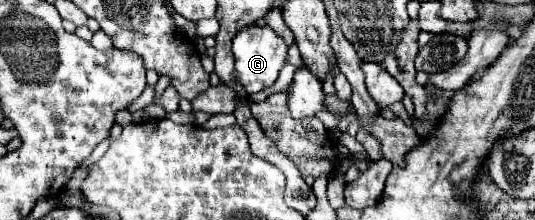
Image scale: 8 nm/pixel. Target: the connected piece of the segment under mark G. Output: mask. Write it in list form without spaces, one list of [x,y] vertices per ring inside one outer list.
[[[250,24],[234,36],[232,52],[236,58],[234,72],[238,76],[238,82],[244,86],[244,90],[248,94],[254,94],[254,92],[262,92],[264,88],[268,88],[276,82],[278,72],[286,64],[286,58],[288,58],[288,44],[270,26]]]

